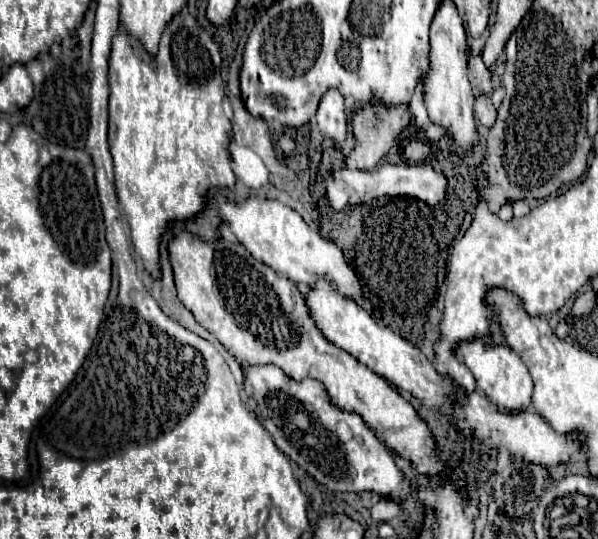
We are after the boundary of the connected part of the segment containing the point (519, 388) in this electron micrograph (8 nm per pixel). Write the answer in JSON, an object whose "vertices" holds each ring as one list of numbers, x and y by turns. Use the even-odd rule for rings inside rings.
{"vertices":[[481,340,473,342,461,342,457,346,457,358,475,374,477,386,487,394,489,400,495,402,499,412,507,414,519,414,521,410,527,410,531,406,531,392,533,392,533,380,519,358,517,352,513,352,509,346,485,346]]}

